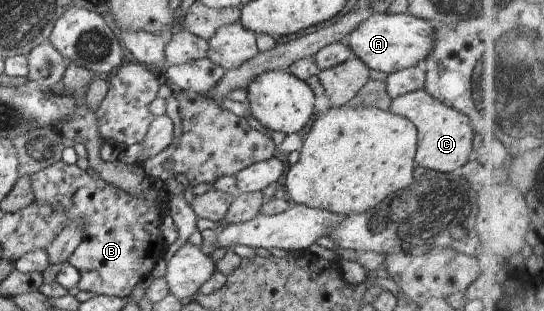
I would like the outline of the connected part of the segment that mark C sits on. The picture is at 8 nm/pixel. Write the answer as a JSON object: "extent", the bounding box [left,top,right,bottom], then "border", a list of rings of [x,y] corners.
{"extent":[389,89,477,173],"border":[[[425,89],[401,95],[392,100],[389,112],[409,119],[416,129],[417,152],[415,165],[436,173],[453,173],[461,170],[472,155],[477,135],[470,127],[469,119],[451,107],[435,100]]]}

